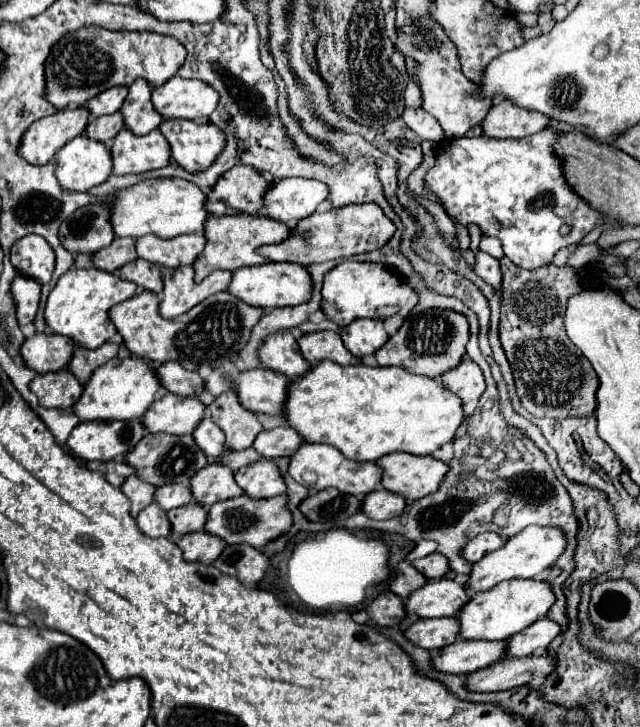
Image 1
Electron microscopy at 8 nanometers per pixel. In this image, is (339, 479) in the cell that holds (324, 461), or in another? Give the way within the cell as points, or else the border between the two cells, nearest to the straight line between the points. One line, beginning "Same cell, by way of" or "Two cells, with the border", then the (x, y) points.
Same cell, by way of (329, 472)

